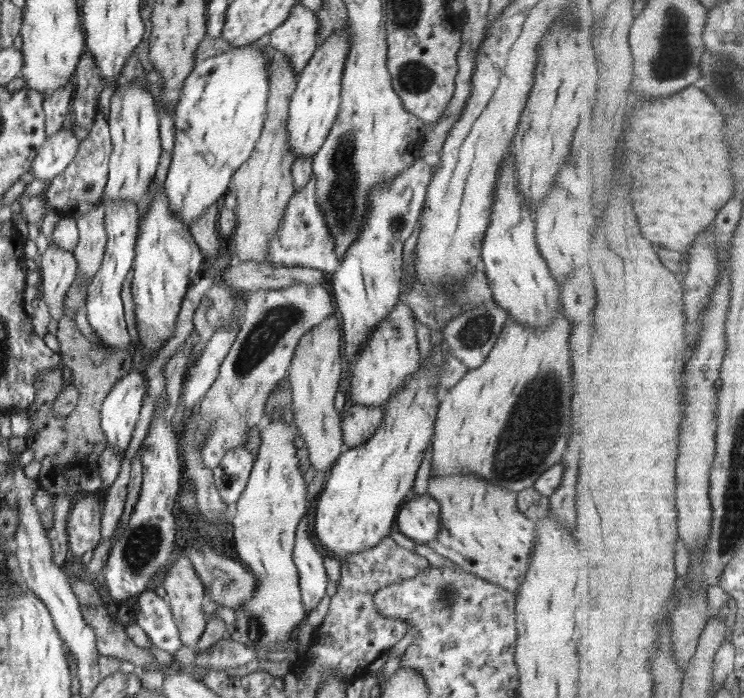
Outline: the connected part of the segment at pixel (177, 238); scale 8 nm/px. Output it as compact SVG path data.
M154 180L150 182L148 191L156 189L159 192L155 197L150 211L146 214L145 220L142 221L141 230L139 230L137 242L135 243L135 258L134 258L134 279L131 286L133 294L136 327L139 334L139 341L142 344L142 358L152 358L158 353L173 337L176 331L176 318L180 314L182 308L182 300L186 296L189 287L197 280L204 271L205 259L199 247L195 244L189 228L183 224L181 218L178 221L169 210L167 197L165 196L164 186L154 187Z

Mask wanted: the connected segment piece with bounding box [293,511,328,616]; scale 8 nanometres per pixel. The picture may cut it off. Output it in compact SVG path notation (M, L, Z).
M306 511L296 529L293 561L300 579L300 597L306 616L314 610L326 594L327 575L320 545L316 544L310 526L310 511Z

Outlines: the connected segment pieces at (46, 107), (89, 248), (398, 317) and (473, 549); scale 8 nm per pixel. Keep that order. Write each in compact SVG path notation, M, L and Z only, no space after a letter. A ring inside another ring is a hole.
M71 79L64 88L46 94L43 100L43 111L45 112L46 136L54 136L58 130L65 128L70 123L71 102L75 86Z
M101 204L84 214L77 221L79 240L72 254L77 263L79 276L88 284L100 270L108 236L105 226L105 208Z
M401 300L373 328L365 346L354 355L350 384L348 384L348 401L356 405L383 407L390 395L420 369L420 351L416 336L415 316L411 308Z
M434 472L430 473L431 475L427 493L434 497L438 503L440 503L440 534L438 534L438 536L436 536L432 542L426 542L426 544L438 552L438 554L449 558L454 564L458 564L461 569L464 569L465 571L468 571L477 577L482 577L482 579L491 582L496 586L502 586L502 588L506 588L506 590L510 590L516 595L518 586L522 584L522 580L524 580L524 576L526 576L526 572L528 572L528 566L530 566L530 556L532 556L532 552L534 552L534 546L536 546L536 521L526 518L526 516L524 516L524 514L518 510L517 493L514 492L514 490L500 488L500 486L492 485L491 483L482 481L475 475L451 475L448 477L438 477L437 475L433 474Z

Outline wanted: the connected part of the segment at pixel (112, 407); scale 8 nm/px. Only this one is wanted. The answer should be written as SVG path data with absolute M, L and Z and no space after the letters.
M135 368L112 386L102 402L99 417L102 431L106 434L107 444L118 448L122 457L132 440L132 432L136 428L146 394L144 373Z

